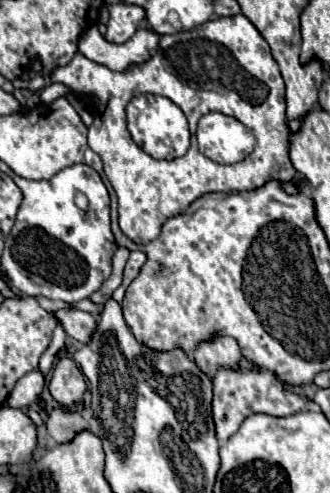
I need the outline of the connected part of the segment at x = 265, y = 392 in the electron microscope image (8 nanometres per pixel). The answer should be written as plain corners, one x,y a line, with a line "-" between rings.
247,368
247,370
219,370
213,380
213,422
215,422
215,436
219,442
229,440
241,426
241,422
257,412
269,414
269,416
289,416
299,410
303,410
309,404
309,400
293,394
293,404
289,400
287,388
283,382
269,374
267,370

